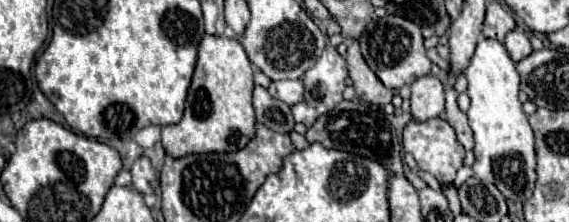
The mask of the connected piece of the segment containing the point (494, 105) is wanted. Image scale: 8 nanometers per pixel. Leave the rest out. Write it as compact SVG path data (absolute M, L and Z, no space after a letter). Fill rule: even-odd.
M480 38L464 74L468 78L470 96L470 110L466 114L476 140L476 162L472 166L476 178L492 180L506 200L524 202L528 196L532 196L536 186L536 152L528 116L524 114L522 102L518 100L520 76L516 66L510 60L504 44L498 40Z

